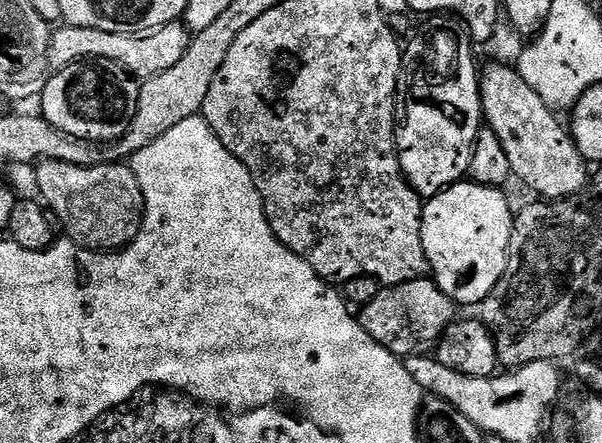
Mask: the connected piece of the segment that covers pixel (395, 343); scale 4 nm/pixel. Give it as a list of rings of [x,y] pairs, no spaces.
[[[427,277],[401,283],[395,287],[383,286],[380,293],[368,305],[360,309],[362,328],[384,349],[405,361],[413,355],[429,355],[437,348],[442,334],[456,322],[456,305],[434,282]]]

